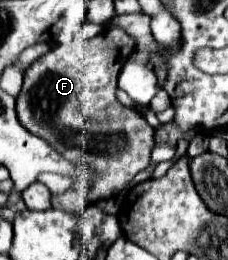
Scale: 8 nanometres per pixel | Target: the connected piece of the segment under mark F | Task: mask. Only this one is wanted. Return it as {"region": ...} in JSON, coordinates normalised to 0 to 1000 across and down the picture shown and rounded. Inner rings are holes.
{"region":[[[496,104],[408,150],[250,173],[110,273],[75,373],[83,473],[127,512],[215,542],[285,612],[390,635],[434,673],[382,742],[285,735],[232,758],[232,804],[355,819],[399,773],[487,765],[662,627],[671,488],[618,435],[531,404],[513,381],[513,288],[575,219],[583,173],[583,142]]]}

